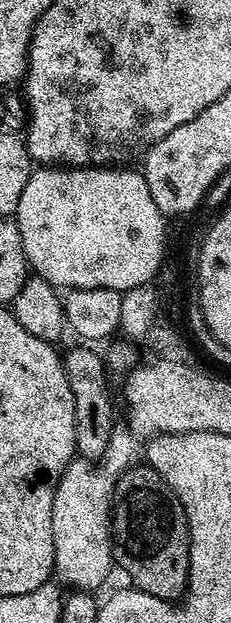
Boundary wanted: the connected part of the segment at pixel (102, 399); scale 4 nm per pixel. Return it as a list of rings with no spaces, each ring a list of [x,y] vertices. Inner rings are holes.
[[[78,344],[70,351],[65,351],[62,367],[68,376],[68,388],[74,393],[74,423],[76,424],[77,457],[97,460],[104,456],[112,440],[116,423],[114,423],[114,402],[110,399],[110,386],[106,383],[107,365],[104,358],[97,354],[90,344]]]

